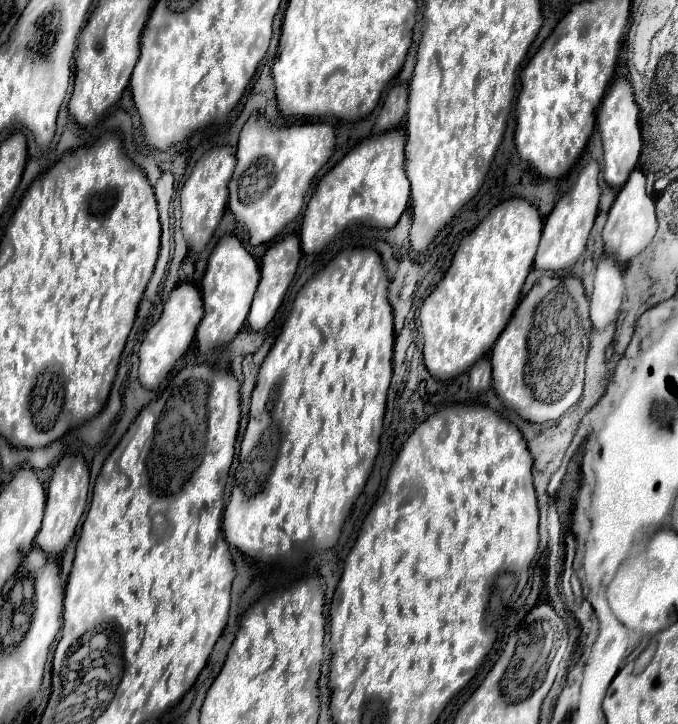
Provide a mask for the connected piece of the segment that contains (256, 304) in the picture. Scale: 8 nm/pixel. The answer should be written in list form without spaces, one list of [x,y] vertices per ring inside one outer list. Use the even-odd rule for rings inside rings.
[[[289,234],[283,240],[275,242],[265,252],[265,256],[261,260],[261,282],[259,282],[257,292],[255,292],[255,300],[253,300],[253,306],[251,306],[251,312],[249,312],[249,320],[247,320],[251,330],[259,332],[273,320],[273,316],[279,310],[279,306],[281,306],[281,302],[287,294],[287,288],[289,288],[289,284],[291,284],[291,280],[297,272],[299,260],[301,260],[301,246],[299,246],[299,238],[293,236],[293,234]]]

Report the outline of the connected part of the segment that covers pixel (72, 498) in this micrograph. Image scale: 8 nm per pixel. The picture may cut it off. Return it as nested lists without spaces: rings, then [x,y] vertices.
[[[65,456],[53,470],[53,478],[47,488],[47,506],[41,530],[35,538],[35,544],[49,556],[57,558],[69,540],[75,534],[75,528],[85,512],[87,506],[87,494],[89,494],[89,468],[85,468],[83,456]]]

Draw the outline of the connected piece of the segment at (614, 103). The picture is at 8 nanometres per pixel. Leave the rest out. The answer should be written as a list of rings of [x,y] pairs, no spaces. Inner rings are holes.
[[[615,80],[603,98],[601,108],[597,110],[597,128],[603,140],[605,152],[605,182],[609,186],[621,188],[629,174],[635,170],[635,164],[641,154],[641,130],[639,130],[639,106],[633,98],[633,88],[627,80]]]

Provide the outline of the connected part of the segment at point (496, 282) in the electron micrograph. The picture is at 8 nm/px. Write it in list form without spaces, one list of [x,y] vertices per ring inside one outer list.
[[[511,198],[493,208],[479,226],[461,240],[443,280],[423,302],[419,332],[425,338],[425,366],[439,378],[449,380],[469,370],[483,358],[507,326],[519,304],[521,288],[533,266],[543,220],[527,200]]]

